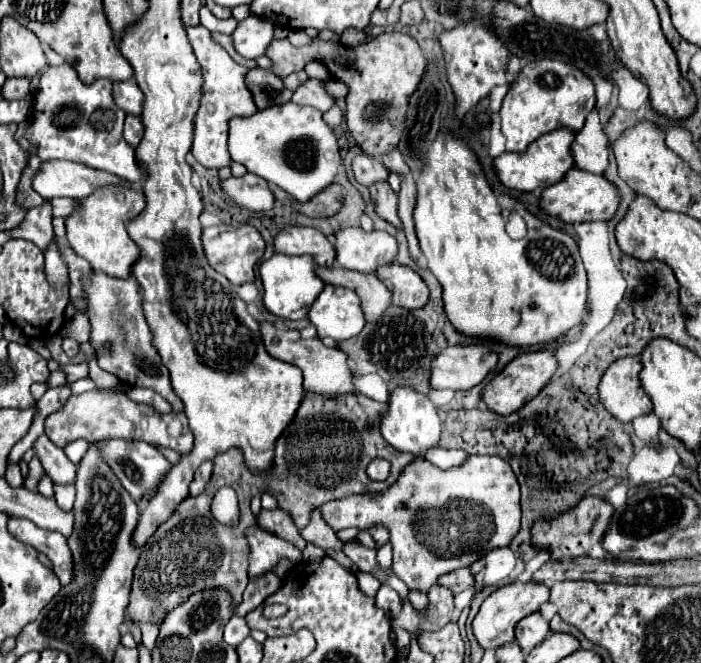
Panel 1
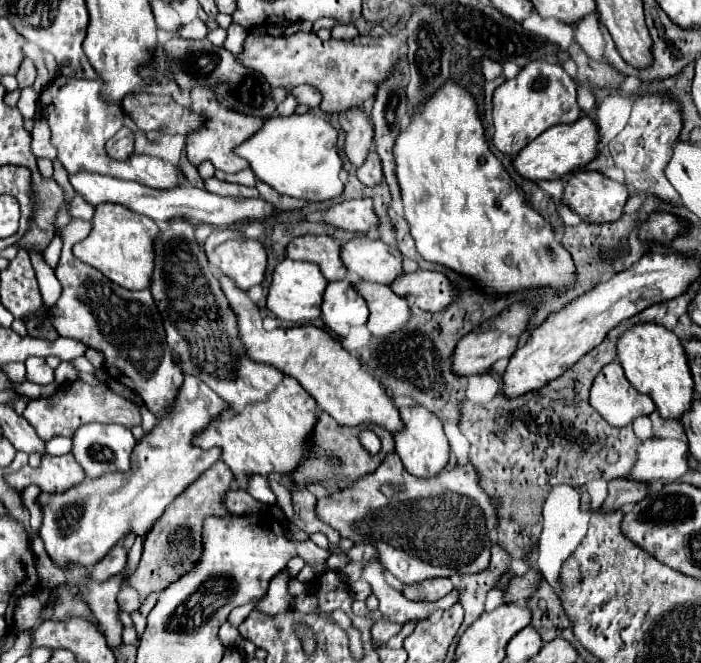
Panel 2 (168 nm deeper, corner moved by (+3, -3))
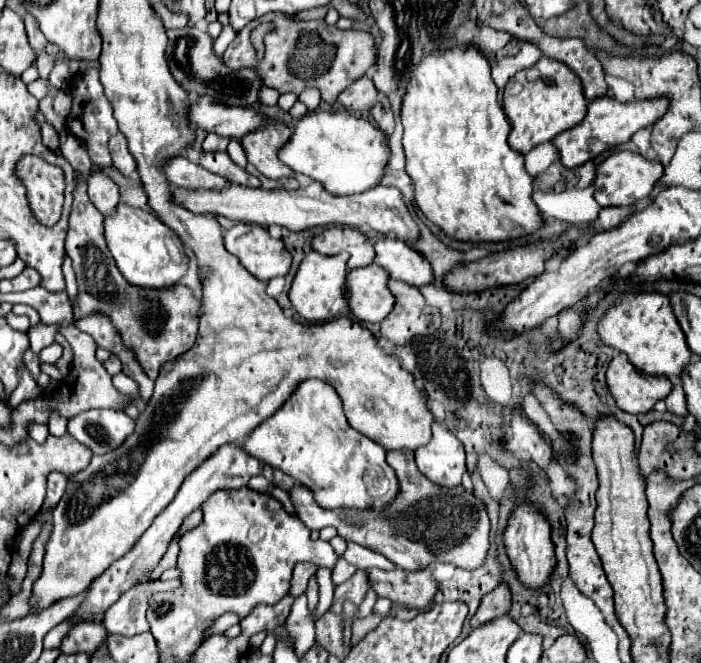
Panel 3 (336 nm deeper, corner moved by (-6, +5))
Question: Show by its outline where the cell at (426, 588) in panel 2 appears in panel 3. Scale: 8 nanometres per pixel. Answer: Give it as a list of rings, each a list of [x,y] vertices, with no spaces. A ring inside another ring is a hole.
[[[370,568],[368,584],[376,592],[376,596],[398,602],[406,610],[418,610],[432,602],[438,584],[426,570],[406,572],[406,570],[376,570]]]

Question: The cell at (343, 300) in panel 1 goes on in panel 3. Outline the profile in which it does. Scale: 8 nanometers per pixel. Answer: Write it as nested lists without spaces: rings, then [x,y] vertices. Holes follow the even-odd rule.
[[[378,264],[348,272],[346,297],[352,314],[360,322],[382,322],[394,308],[394,294],[388,288],[388,274]]]

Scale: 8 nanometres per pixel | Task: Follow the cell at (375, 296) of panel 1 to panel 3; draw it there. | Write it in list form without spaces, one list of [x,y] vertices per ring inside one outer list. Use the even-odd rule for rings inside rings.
[[[390,280],[390,290],[396,296],[394,310],[382,320],[382,336],[396,346],[406,346],[418,336],[428,336],[440,326],[440,310],[428,306],[416,286],[400,280]]]

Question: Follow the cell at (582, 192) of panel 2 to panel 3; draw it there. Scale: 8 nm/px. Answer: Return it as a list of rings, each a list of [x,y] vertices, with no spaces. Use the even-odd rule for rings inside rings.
[[[616,152],[598,166],[598,176],[594,180],[594,198],[600,206],[634,206],[656,188],[662,174],[664,166],[658,160],[650,160],[638,152]]]

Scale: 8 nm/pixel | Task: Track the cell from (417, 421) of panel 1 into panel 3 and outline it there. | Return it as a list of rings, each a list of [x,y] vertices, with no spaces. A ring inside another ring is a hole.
[[[438,422],[432,426],[432,434],[432,440],[414,452],[420,472],[438,486],[460,486],[466,474],[464,446]]]

